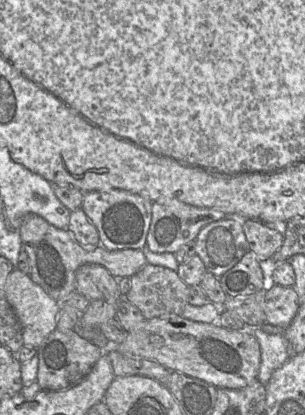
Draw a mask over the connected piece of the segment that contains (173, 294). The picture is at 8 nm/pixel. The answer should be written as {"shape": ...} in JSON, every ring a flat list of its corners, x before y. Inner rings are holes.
{"shape":[[147,263,131,276,131,288,125,299,136,306,146,320,162,316,181,316,188,304,189,286,170,268]]}

